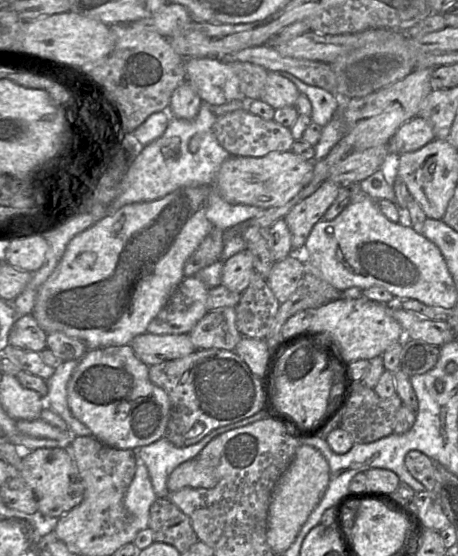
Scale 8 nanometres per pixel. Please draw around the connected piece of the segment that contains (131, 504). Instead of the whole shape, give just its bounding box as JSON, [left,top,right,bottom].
[124,463,156,530]

